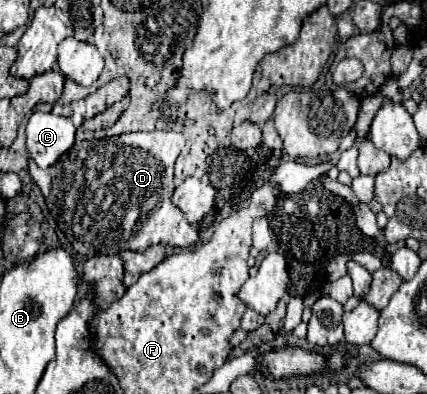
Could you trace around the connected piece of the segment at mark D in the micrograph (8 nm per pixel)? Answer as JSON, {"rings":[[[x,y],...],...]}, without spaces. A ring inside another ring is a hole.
{"rings":[[[131,132],[121,136],[111,136],[103,140],[83,140],[75,142],[73,148],[63,154],[57,164],[49,168],[39,168],[33,158],[29,158],[27,172],[33,182],[41,188],[47,208],[55,218],[57,226],[63,230],[73,250],[83,256],[95,254],[119,254],[123,250],[145,252],[149,246],[191,246],[199,242],[199,231],[191,226],[177,206],[171,204],[175,190],[173,164],[185,146],[185,138],[179,132]],[[71,154],[85,154],[83,162],[71,160]]]}

